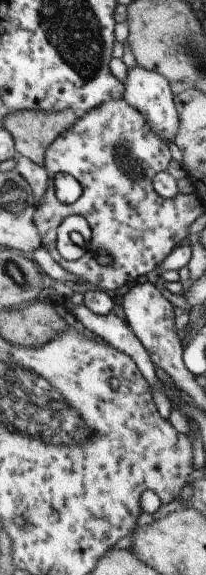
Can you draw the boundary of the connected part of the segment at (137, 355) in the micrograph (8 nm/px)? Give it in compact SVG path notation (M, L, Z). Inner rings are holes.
M84 303L71 307L71 311L73 311L73 315L75 315L75 318L80 322L81 326L91 331L91 333L100 336L108 345L111 345L111 347L117 349L117 351L125 353L125 355L127 355L135 363L135 365L137 365L137 369L139 369L139 372L143 375L143 378L148 382L148 385L153 387L153 400L155 406L157 407L157 411L159 411L160 417L163 417L163 419L169 419L172 411L171 401L169 401L167 393L163 391L161 381L157 379L154 365L149 353L145 350L145 347L141 344L141 341L139 341L139 339L135 336L135 333L131 331L131 327L129 327L125 318L123 319L112 312L103 316L95 315L95 313L91 313L89 309L85 307Z

